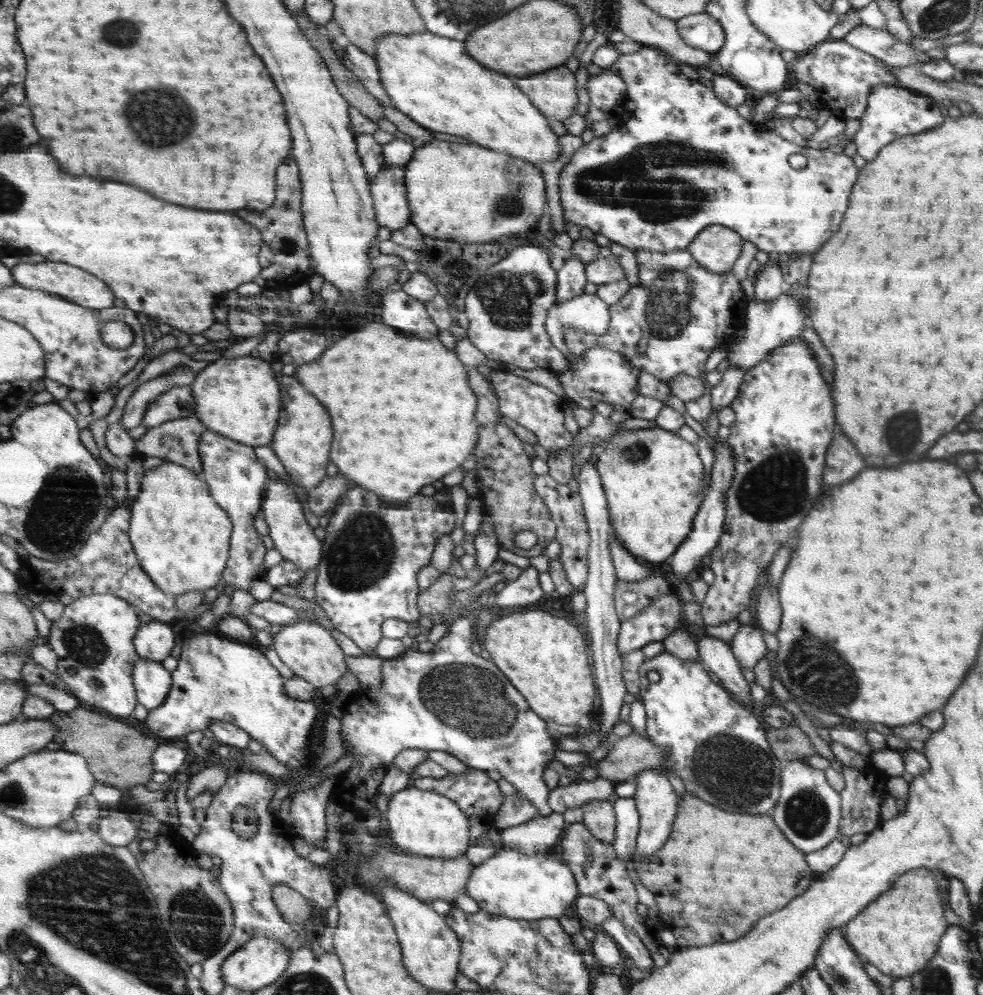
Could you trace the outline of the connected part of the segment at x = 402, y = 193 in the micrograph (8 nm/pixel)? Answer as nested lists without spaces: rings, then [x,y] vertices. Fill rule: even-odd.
[[[388,165],[370,181],[375,220],[390,231],[404,229],[410,223],[406,194],[405,165]]]

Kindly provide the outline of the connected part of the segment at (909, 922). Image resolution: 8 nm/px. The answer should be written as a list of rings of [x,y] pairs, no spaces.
[[[916,868],[900,875],[890,890],[883,892],[845,925],[848,944],[882,974],[902,978],[922,970],[935,957],[939,943],[947,932],[932,869]]]

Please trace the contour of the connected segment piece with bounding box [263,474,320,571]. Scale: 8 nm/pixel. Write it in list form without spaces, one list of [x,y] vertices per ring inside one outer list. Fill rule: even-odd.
[[[273,474],[271,478],[273,480],[268,484],[263,513],[268,530],[270,530],[270,538],[274,542],[274,548],[282,554],[284,560],[294,562],[304,571],[318,568],[320,564],[320,540],[314,536],[312,528],[308,526],[308,522],[304,518],[302,504],[298,502],[296,492],[294,492],[295,486],[290,486],[290,483],[276,478],[276,474]]]

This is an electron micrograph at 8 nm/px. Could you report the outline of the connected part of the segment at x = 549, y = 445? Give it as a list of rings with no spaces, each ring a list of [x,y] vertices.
[[[491,370],[490,380],[500,399],[500,412],[503,412],[505,417],[512,418],[518,424],[534,432],[538,438],[538,444],[543,446],[548,454],[554,448],[562,449],[564,446],[572,444],[575,435],[564,427],[564,408],[567,404],[564,398],[556,395],[550,389],[514,375],[508,370]]]

